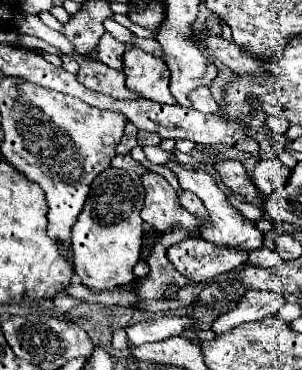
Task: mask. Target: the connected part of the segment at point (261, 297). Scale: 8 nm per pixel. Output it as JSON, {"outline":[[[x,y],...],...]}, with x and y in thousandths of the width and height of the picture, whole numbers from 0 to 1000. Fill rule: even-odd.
{"outline":[[[831,781],[805,797],[805,819],[791,819],[772,841],[752,846],[752,857],[725,857],[705,873],[705,900],[732,905],[798,873],[831,873],[877,862],[884,851],[917,846],[944,824],[944,803],[904,786],[851,786]]]}

